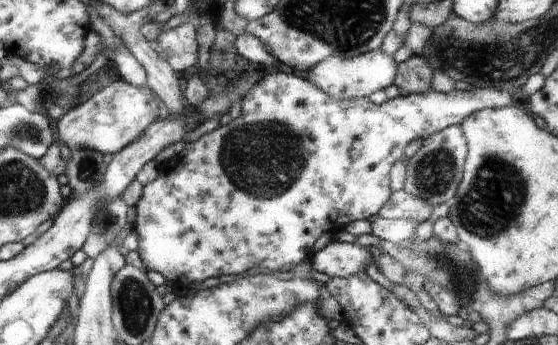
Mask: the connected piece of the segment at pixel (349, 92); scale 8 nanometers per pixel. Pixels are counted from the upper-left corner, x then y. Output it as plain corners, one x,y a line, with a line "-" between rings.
382,49
371,50
371,52
352,58
329,56
307,72
307,79
313,82
319,90
325,90
333,98
363,99
394,84
397,65
393,56
387,56

